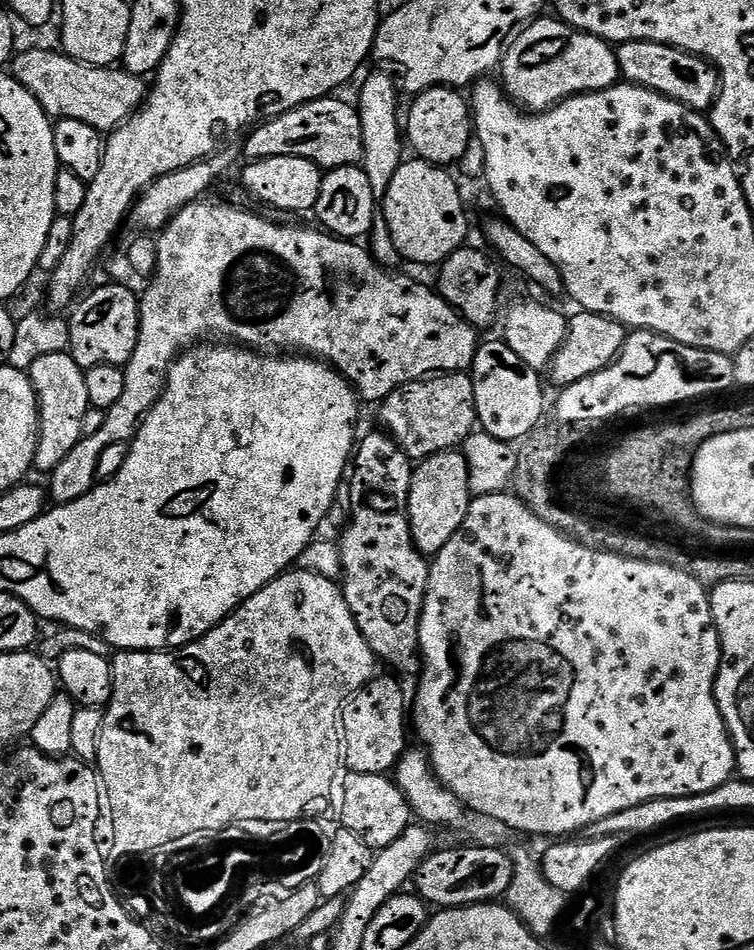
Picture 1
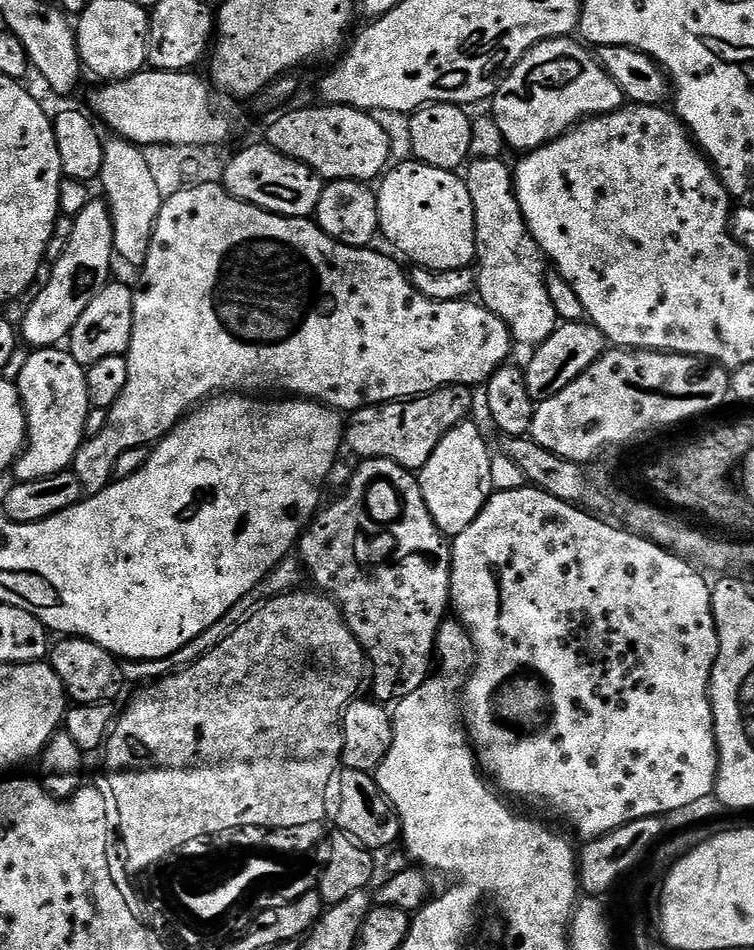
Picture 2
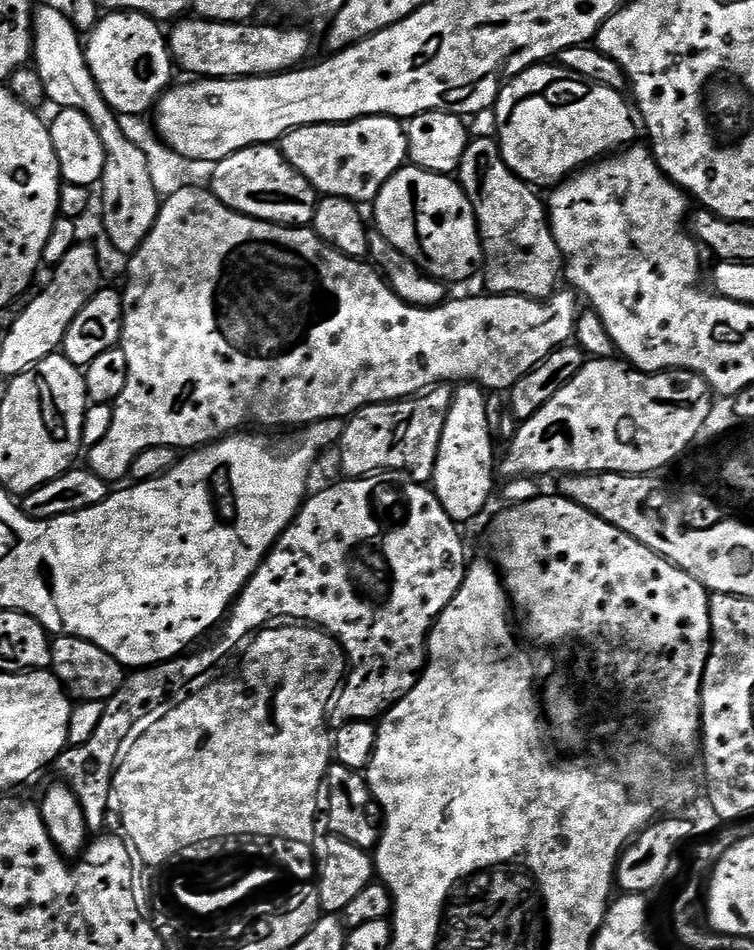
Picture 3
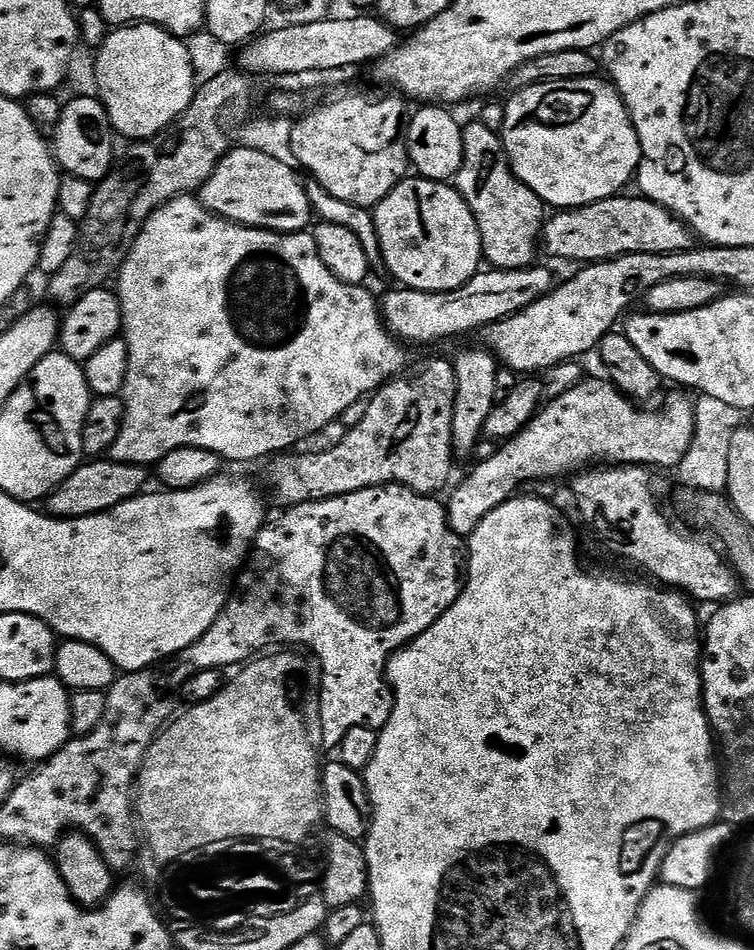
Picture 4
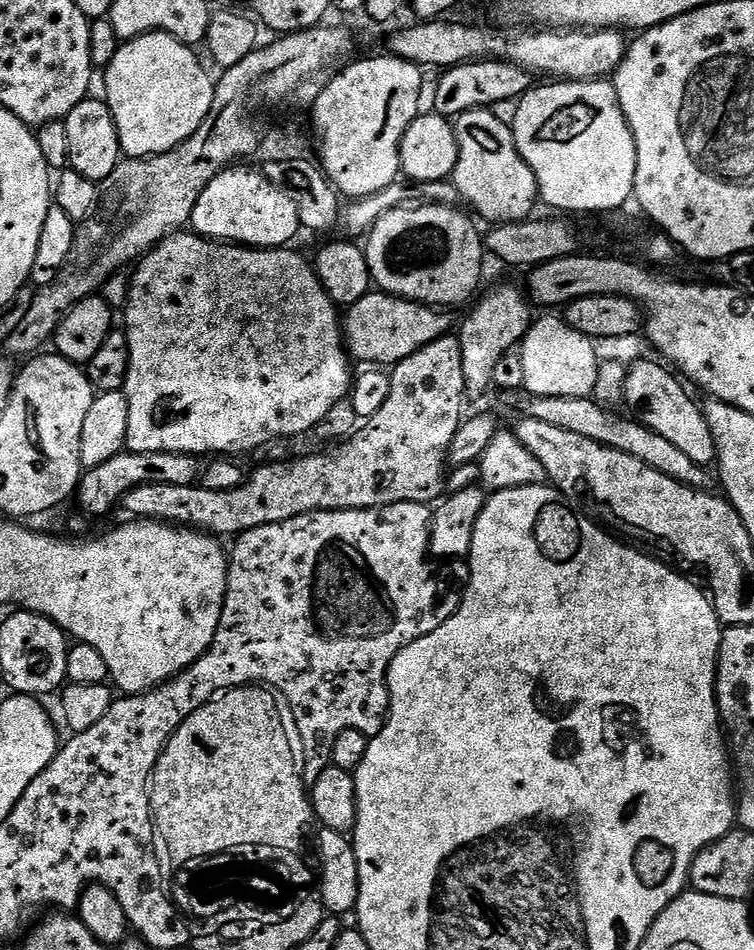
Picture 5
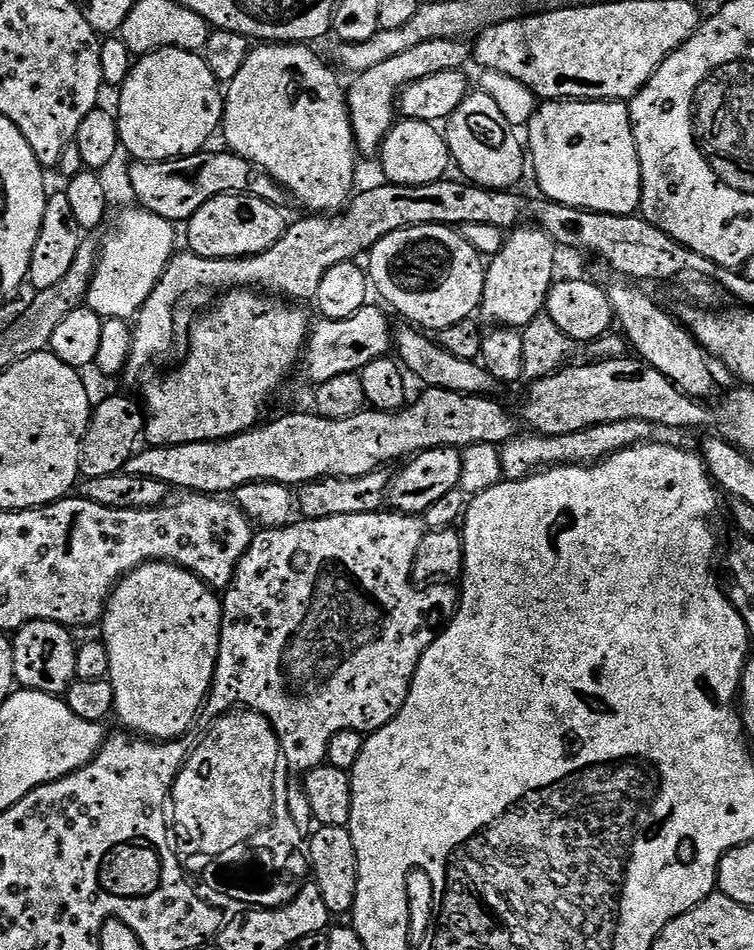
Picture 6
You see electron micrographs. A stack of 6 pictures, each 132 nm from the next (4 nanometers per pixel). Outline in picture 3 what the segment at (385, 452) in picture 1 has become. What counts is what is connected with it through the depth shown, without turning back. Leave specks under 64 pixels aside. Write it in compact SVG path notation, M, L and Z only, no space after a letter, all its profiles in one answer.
M383 471L371 476L344 478L341 481L341 484L332 484L329 488L322 489L321 492L313 491L305 499L292 525L280 535L278 542L268 552L268 557L261 562L256 573L249 578L248 585L236 597L222 624L224 636L218 637L209 648L204 648L201 652L192 650L187 654L178 655L172 660L163 660L160 664L153 664L151 668L137 668L129 671L124 677L118 694L111 696L105 703L102 723L98 726L98 730L94 730L93 736L87 742L65 748L64 753L56 759L54 765L55 771L60 771L59 779L74 790L74 794L84 811L84 817L86 818L89 829L100 830L96 828L103 826L104 815L108 812L108 804L110 808L110 801L114 796L112 791L112 777L116 774L116 765L119 764L120 757L129 741L165 707L164 699L167 698L168 691L171 688L180 688L183 684L188 684L191 680L198 679L203 674L204 668L214 667L223 656L230 655L236 647L239 649L249 637L259 632L261 628L269 627L273 622L283 620L288 622L303 622L309 626L323 628L344 649L344 655L347 663L350 665L350 671L347 673L346 683L339 693L338 702L333 703L330 708L330 720L333 725L349 724L352 720L375 721L377 718L383 717L384 713L389 712L399 700L406 698L406 694L410 694L410 690L414 690L414 686L420 681L420 676L424 672L424 665L428 655L428 634L431 632L437 618L442 614L442 610L446 610L446 606L454 598L454 594L458 594L458 590L464 581L464 573L470 563L469 557L464 557L464 540L460 537L461 529L458 527L456 521L450 518L450 514L446 514L446 510L442 510L442 502L438 502L438 498L434 495L428 484L420 484L416 480L413 480L411 476L405 476L403 472Z

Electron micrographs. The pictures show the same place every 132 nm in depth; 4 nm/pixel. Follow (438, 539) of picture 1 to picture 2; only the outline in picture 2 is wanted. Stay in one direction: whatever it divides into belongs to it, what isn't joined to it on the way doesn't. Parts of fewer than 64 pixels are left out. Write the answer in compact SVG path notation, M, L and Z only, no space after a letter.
M466 419L454 430L450 430L434 446L434 454L426 458L426 466L418 469L418 479L422 490L422 502L426 502L426 510L430 510L430 518L434 518L434 526L443 532L445 537L455 538L478 518L482 506L486 506L488 497L494 489L491 482L491 462L493 449L488 449L488 440L478 425Z

